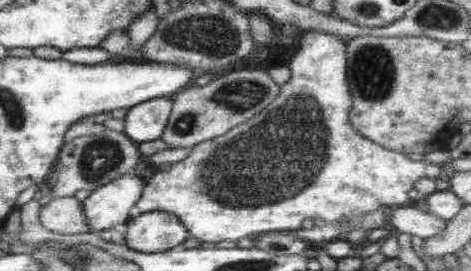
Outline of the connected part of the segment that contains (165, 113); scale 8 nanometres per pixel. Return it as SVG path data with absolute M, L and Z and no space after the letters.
M166 97L146 100L128 109L122 132L135 143L156 140L162 134L170 112L171 102Z

